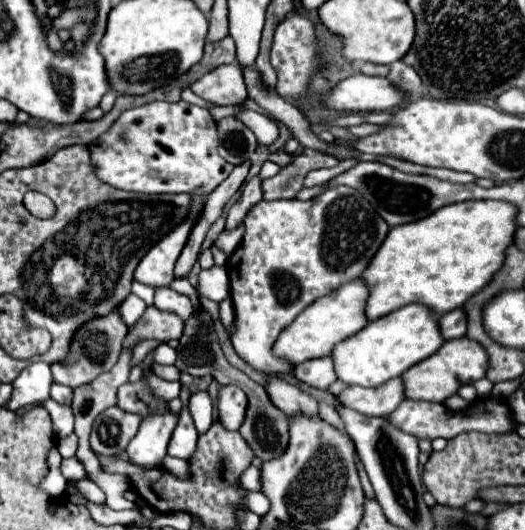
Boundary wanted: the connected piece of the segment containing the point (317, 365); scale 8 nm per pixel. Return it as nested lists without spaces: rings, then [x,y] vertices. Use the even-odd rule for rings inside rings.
[[[317,357],[311,361],[303,361],[295,367],[295,377],[315,389],[327,389],[333,381],[337,381],[335,369],[333,369],[333,357]]]

